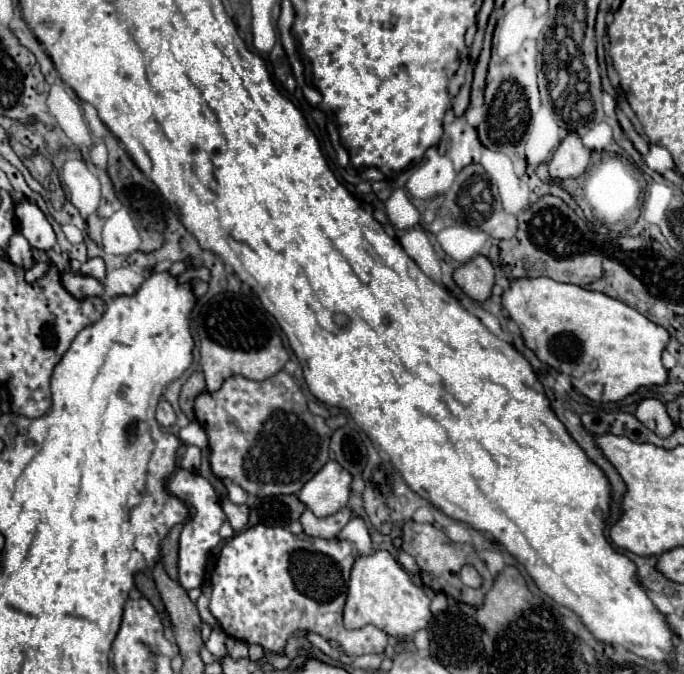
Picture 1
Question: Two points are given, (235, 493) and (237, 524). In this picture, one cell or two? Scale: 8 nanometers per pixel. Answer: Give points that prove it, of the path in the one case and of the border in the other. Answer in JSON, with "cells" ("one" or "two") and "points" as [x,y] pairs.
{"cells":"two","points":[[227,498],[229,498],[229,500],[232,501],[232,503],[235,503],[236,505],[248,504]]}

